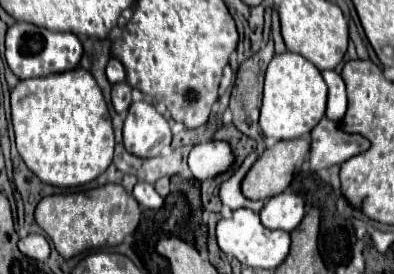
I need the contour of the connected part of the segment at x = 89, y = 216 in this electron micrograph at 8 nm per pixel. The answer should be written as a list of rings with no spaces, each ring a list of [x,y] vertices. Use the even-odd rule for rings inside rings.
[[[106,184],[88,192],[46,196],[36,206],[36,224],[50,236],[62,258],[72,258],[90,248],[118,246],[140,222],[140,206],[118,184]]]

